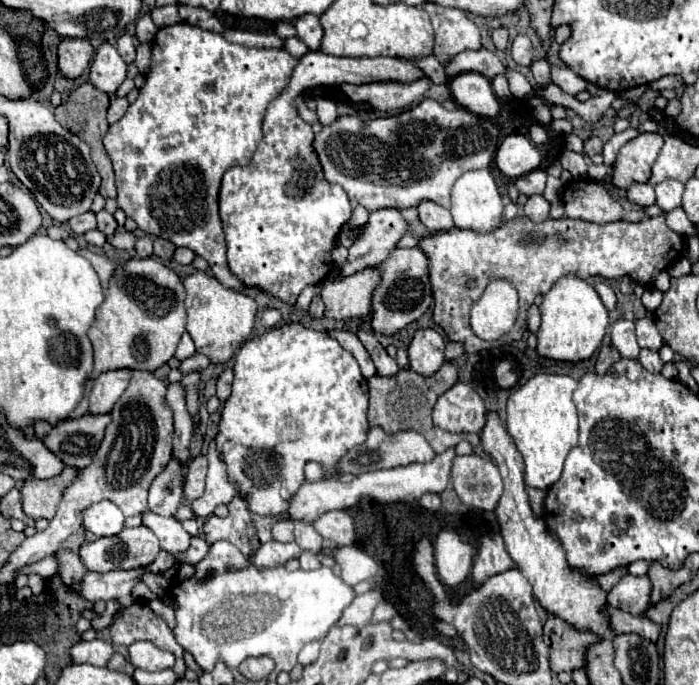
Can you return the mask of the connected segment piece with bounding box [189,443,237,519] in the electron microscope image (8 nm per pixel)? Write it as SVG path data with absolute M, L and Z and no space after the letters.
M211 443L209 447L209 471L207 471L207 487L203 497L191 501L191 509L193 515L199 517L209 517L213 515L213 509L217 505L229 505L233 501L233 497L237 495L235 487L229 483L227 473L225 473L225 463L219 459L219 453L215 449L215 443Z

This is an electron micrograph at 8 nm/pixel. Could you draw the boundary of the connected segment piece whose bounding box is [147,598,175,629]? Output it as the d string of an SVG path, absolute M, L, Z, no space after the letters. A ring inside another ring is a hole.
M159 598L147 602L147 605L149 605L149 608L153 612L157 613L159 616L162 616L162 618L167 621L167 625L169 625L171 629L175 629L175 612L171 606L166 605Z

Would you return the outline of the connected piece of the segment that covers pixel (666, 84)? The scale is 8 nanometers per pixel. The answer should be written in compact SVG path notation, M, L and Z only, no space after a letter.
M665 75L659 81L655 81L653 85L647 85L651 91L663 91L663 89L679 89L683 87L683 79L679 75Z

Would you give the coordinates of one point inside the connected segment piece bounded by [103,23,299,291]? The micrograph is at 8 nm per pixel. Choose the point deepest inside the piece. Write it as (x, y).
(200, 111)

